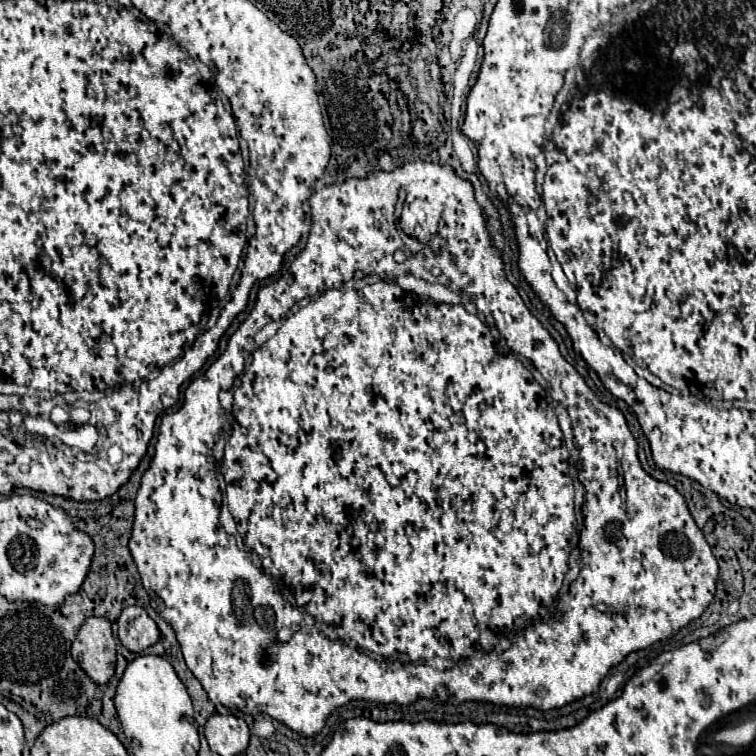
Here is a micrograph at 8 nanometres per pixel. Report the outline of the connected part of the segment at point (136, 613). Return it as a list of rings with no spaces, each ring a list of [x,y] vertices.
[[[127,606],[121,612],[117,626],[119,626],[117,636],[121,644],[133,654],[143,652],[145,648],[153,646],[159,640],[157,624],[149,618],[149,614],[141,606]]]

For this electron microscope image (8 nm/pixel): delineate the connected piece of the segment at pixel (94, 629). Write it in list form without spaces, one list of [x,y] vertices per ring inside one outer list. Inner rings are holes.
[[[89,618],[79,630],[71,654],[95,684],[107,684],[115,674],[117,658],[111,622],[107,618]]]

